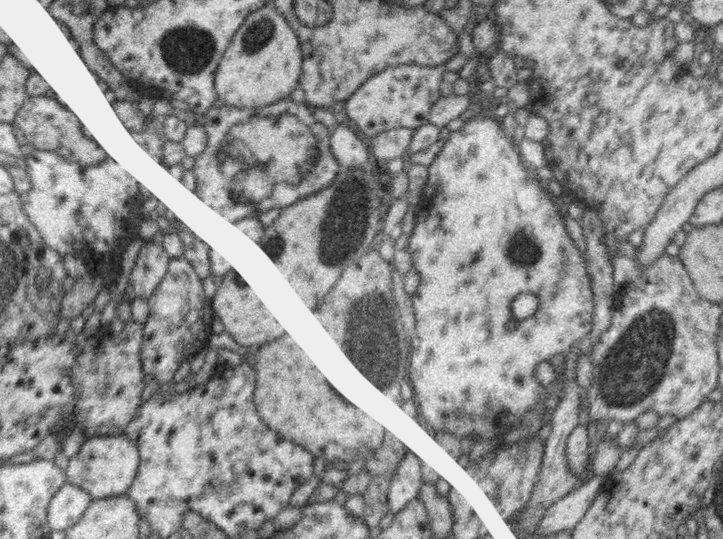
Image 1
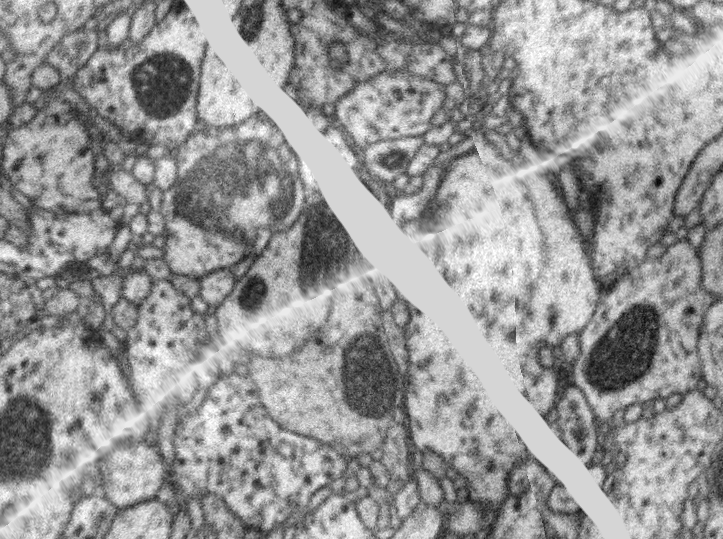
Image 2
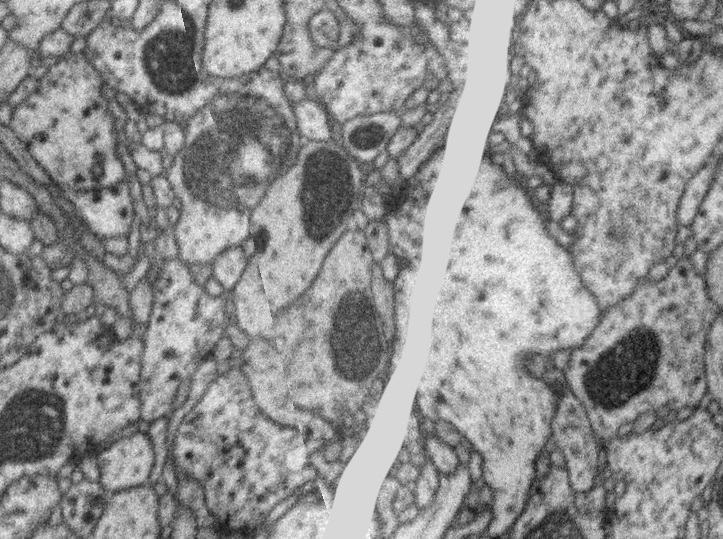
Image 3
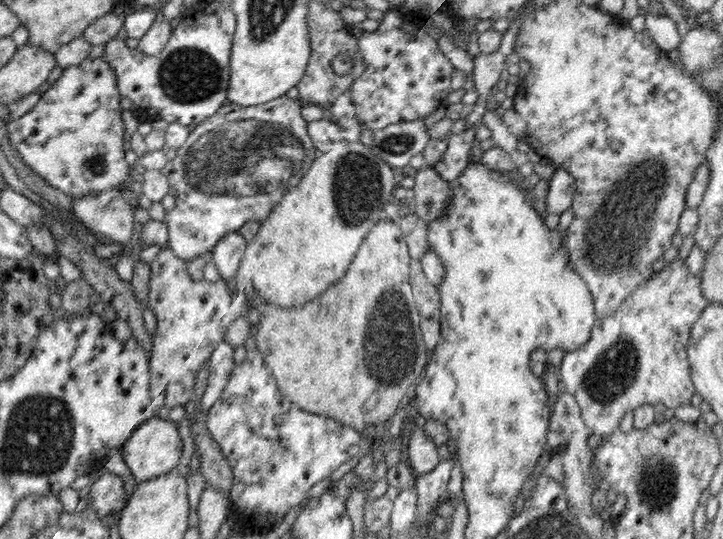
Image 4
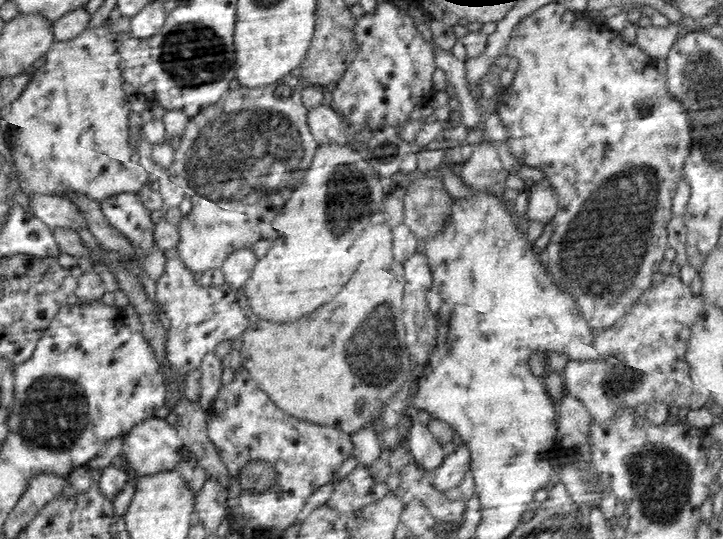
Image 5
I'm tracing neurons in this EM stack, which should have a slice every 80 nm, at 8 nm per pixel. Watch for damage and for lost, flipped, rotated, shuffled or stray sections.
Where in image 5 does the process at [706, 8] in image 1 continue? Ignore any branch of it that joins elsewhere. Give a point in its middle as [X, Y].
[697, 1]

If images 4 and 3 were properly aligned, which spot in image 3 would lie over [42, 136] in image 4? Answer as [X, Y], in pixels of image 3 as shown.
[42, 130]

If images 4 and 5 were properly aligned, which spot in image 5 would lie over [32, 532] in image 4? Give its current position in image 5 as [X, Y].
[45, 508]

